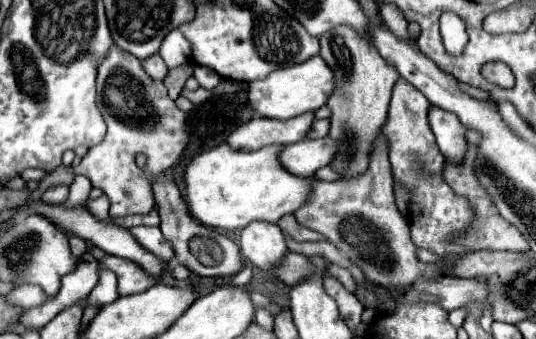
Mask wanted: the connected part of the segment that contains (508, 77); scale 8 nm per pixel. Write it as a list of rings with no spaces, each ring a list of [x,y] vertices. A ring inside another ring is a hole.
[[[486,63],[484,69],[482,69],[484,77],[490,81],[490,83],[496,83],[500,87],[512,87],[514,85],[514,77],[512,77],[512,71],[508,69],[508,65],[504,63]]]

